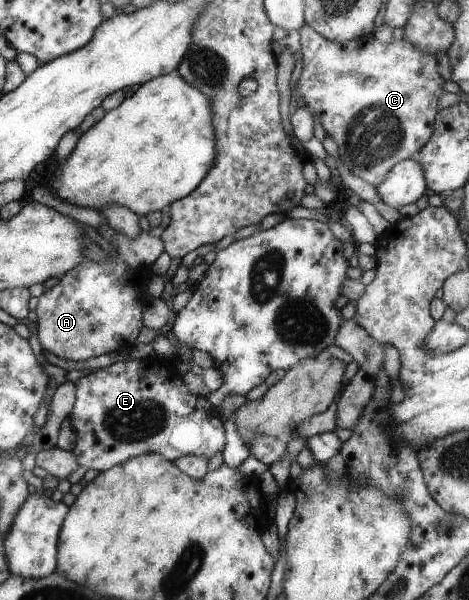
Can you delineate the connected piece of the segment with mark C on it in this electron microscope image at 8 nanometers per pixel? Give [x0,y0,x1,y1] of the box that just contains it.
[298,23,452,186]

